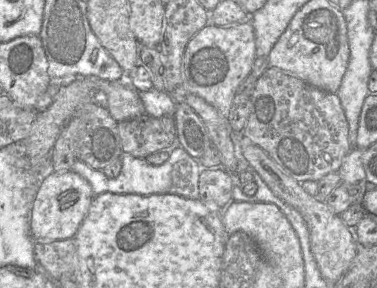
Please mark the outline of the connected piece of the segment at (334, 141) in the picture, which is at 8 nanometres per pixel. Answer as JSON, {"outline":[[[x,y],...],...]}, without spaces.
{"outline":[[[269,67],[257,79],[250,99],[250,114],[242,135],[265,151],[285,174],[302,183],[317,182],[329,173],[338,172],[352,146],[348,139],[348,122],[336,93],[312,87],[290,73]]]}

